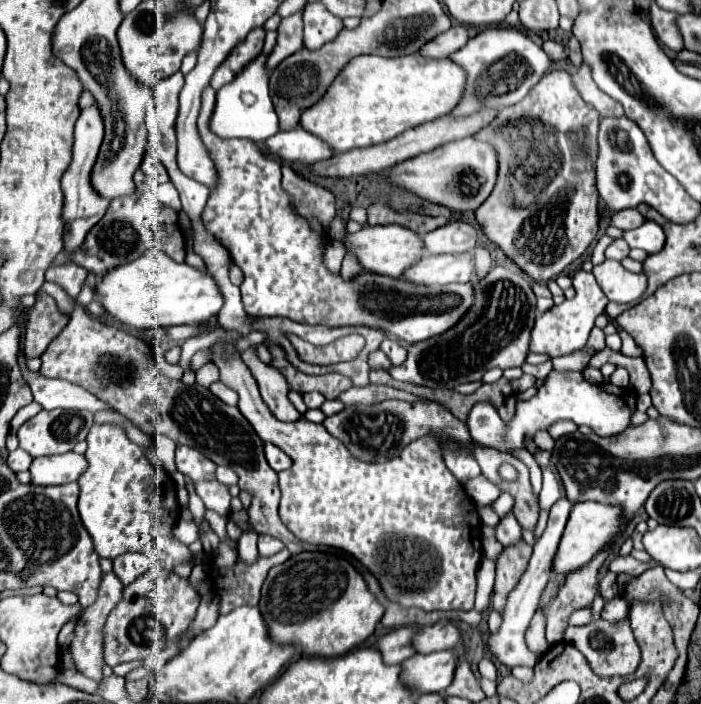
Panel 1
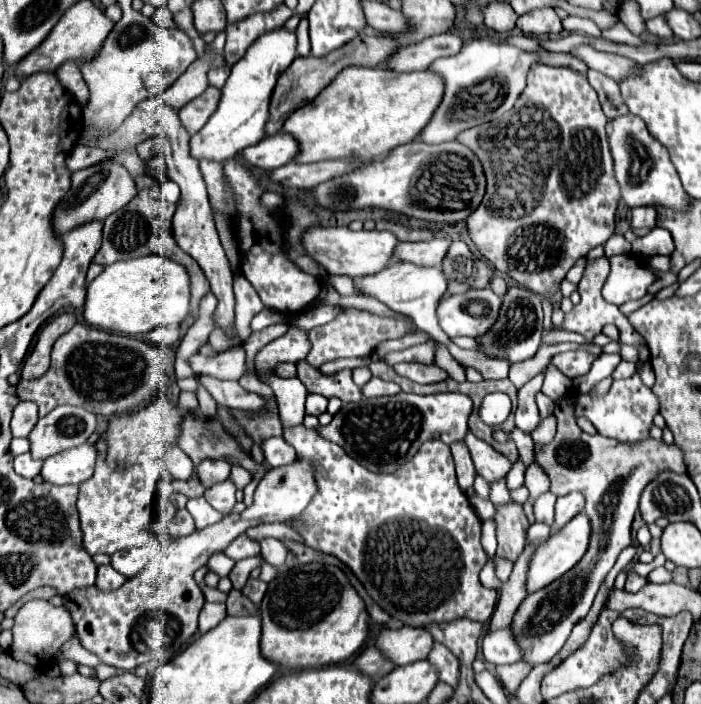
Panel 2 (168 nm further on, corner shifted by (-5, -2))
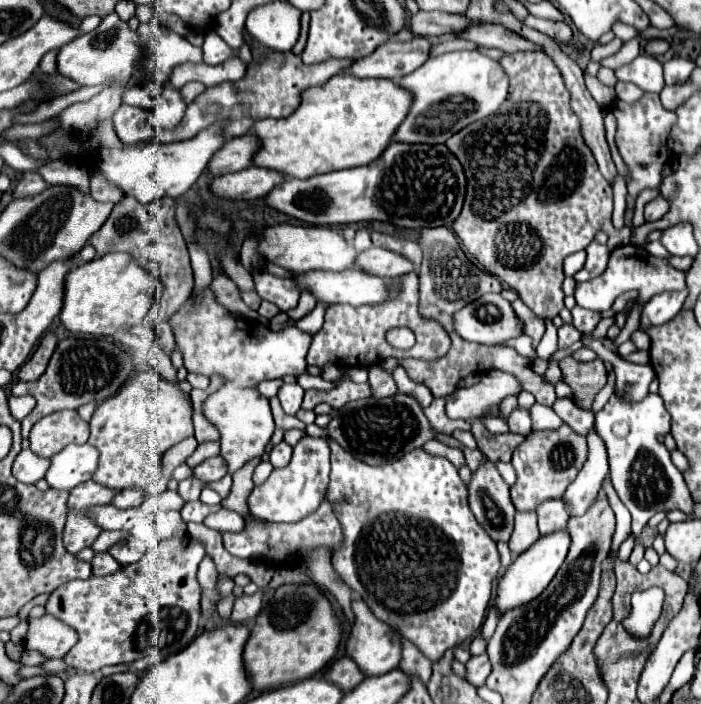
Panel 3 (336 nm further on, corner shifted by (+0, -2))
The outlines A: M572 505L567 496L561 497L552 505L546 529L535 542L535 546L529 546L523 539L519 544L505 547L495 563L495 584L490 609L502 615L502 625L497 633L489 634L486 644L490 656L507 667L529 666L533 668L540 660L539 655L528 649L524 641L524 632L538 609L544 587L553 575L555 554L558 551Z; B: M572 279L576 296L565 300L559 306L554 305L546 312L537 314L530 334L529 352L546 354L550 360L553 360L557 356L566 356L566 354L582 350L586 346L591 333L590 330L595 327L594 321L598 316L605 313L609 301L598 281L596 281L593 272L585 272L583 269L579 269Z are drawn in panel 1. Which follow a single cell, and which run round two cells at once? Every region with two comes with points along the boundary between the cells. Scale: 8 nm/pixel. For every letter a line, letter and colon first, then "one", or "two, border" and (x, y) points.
A: two, border (533, 547), (524, 573), (508, 594), (503, 615)
B: one

